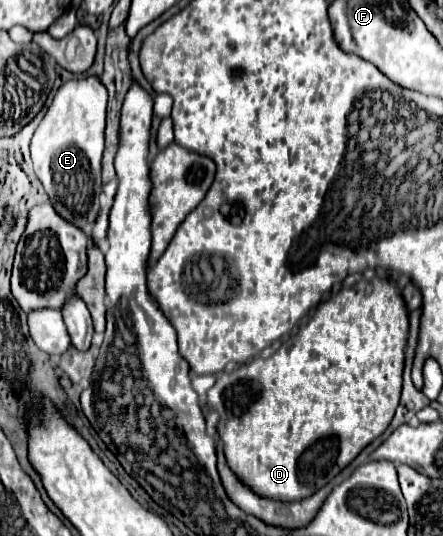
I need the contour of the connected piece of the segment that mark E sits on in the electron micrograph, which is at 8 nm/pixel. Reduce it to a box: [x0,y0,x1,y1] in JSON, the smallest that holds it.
[30,77,108,235]

